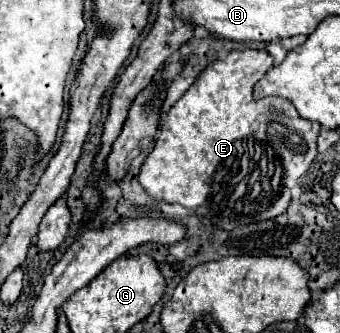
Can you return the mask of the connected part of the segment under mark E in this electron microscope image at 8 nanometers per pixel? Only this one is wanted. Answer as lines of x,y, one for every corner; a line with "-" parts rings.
234,50
224,60
212,62
202,76
170,108
154,150
144,160
138,182
156,202
182,204
198,216
212,218
222,230
234,230
252,222
272,220
284,214
292,200
292,188
314,162
320,124
304,120
296,108
278,96
254,100
254,84
272,68
274,58
266,50

